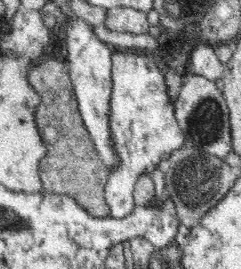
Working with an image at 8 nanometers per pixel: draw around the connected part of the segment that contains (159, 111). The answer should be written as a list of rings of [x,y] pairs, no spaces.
[[[113,49],[111,74],[111,119],[109,134],[114,153],[120,157],[120,165],[105,171],[104,197],[110,207],[110,217],[123,219],[131,215],[135,205],[134,187],[140,175],[151,174],[155,167],[163,166],[173,151],[186,143],[167,94],[165,74],[152,55],[135,49]]]

